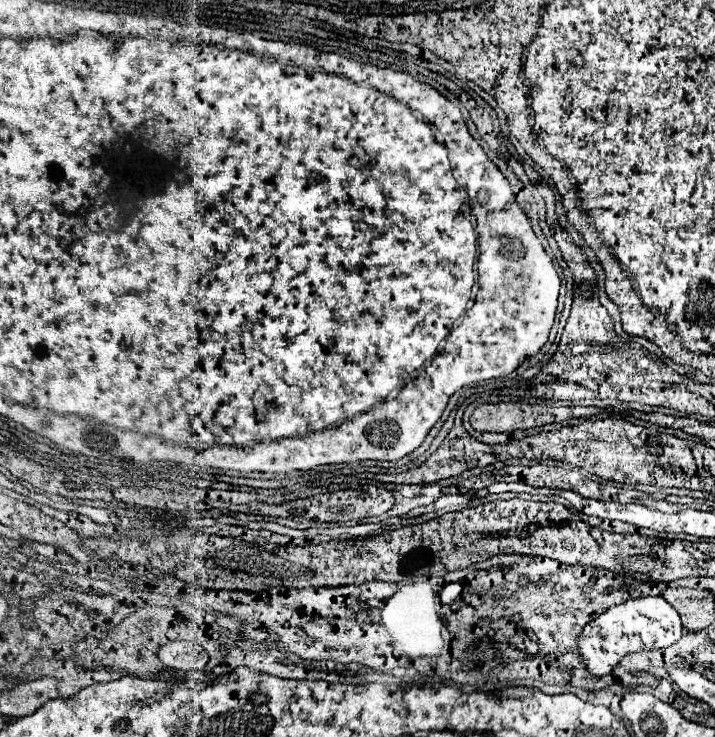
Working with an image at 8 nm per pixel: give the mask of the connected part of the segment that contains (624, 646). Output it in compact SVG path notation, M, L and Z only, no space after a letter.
M643 596L629 598L621 604L607 608L601 616L591 620L583 632L577 636L579 660L589 670L589 674L601 678L609 674L625 654L639 652L645 648L665 648L677 642L683 634L681 618L663 596Z

